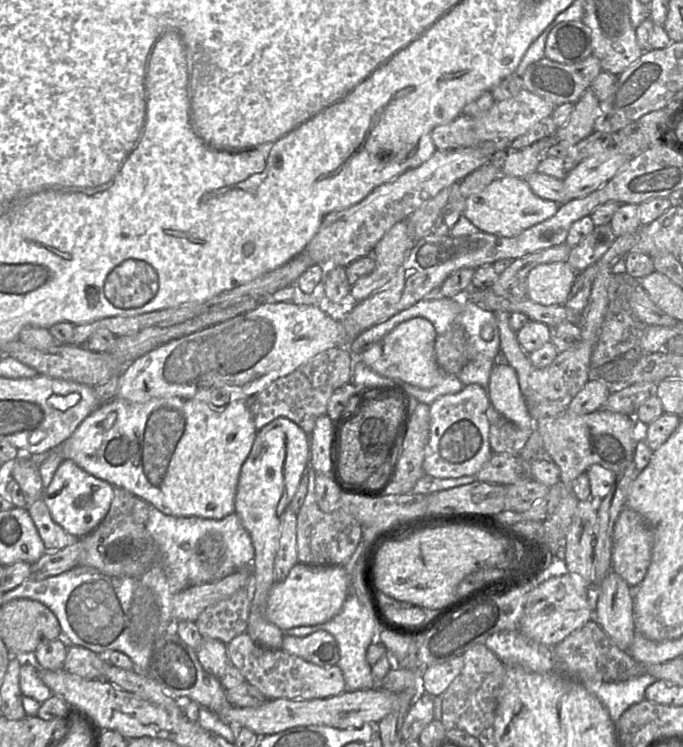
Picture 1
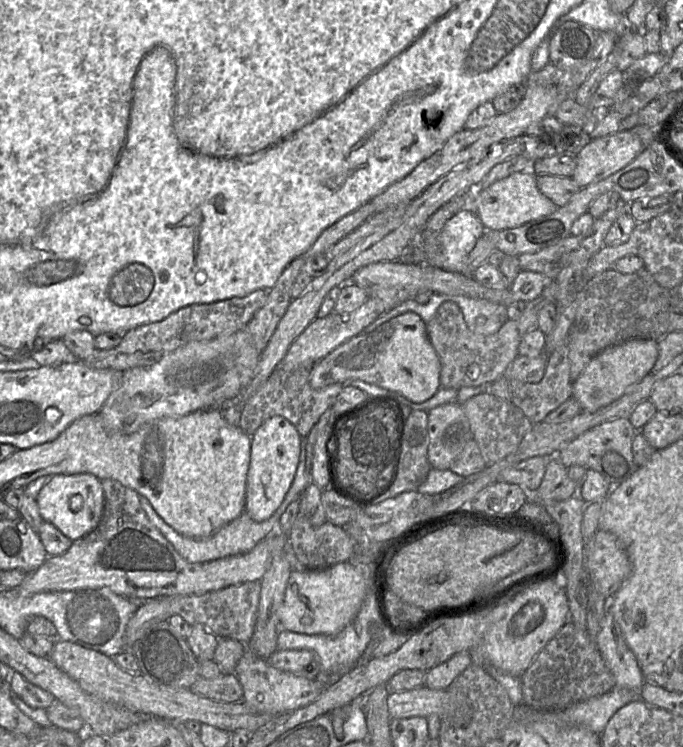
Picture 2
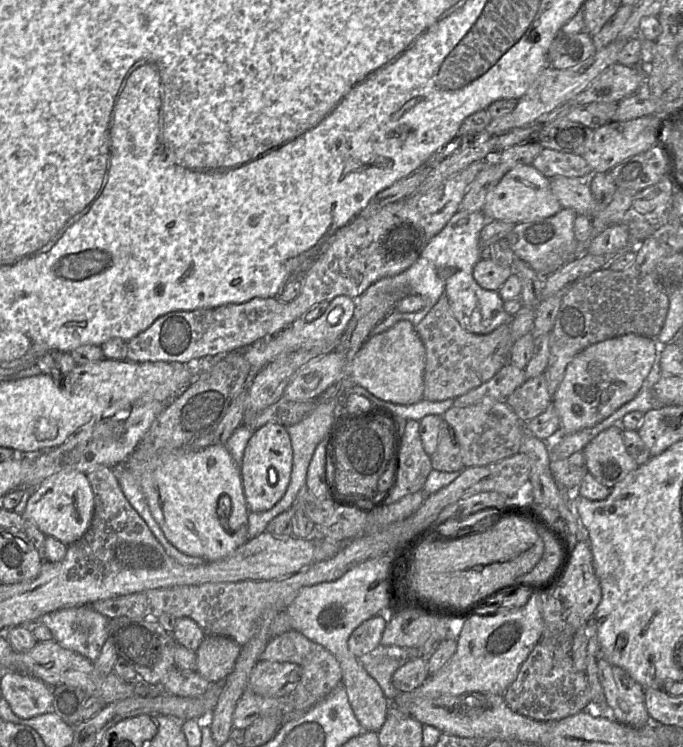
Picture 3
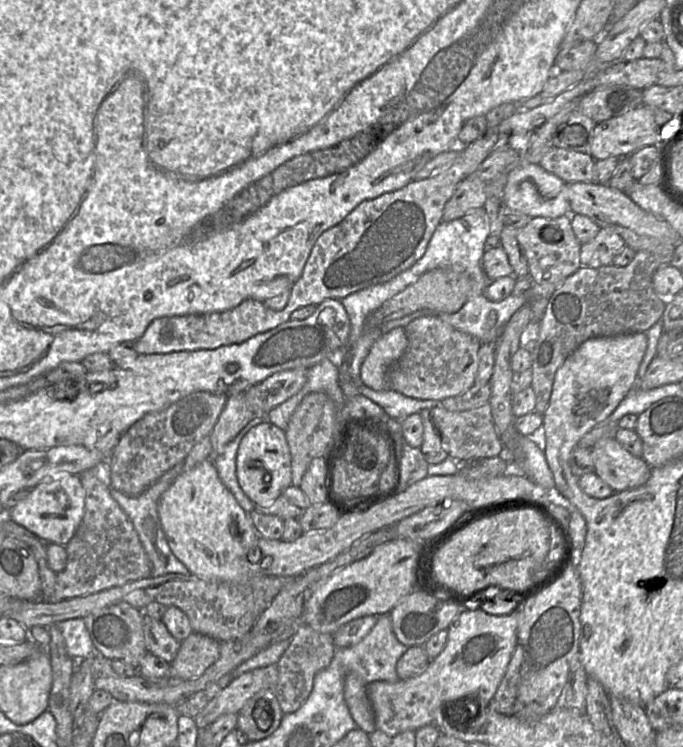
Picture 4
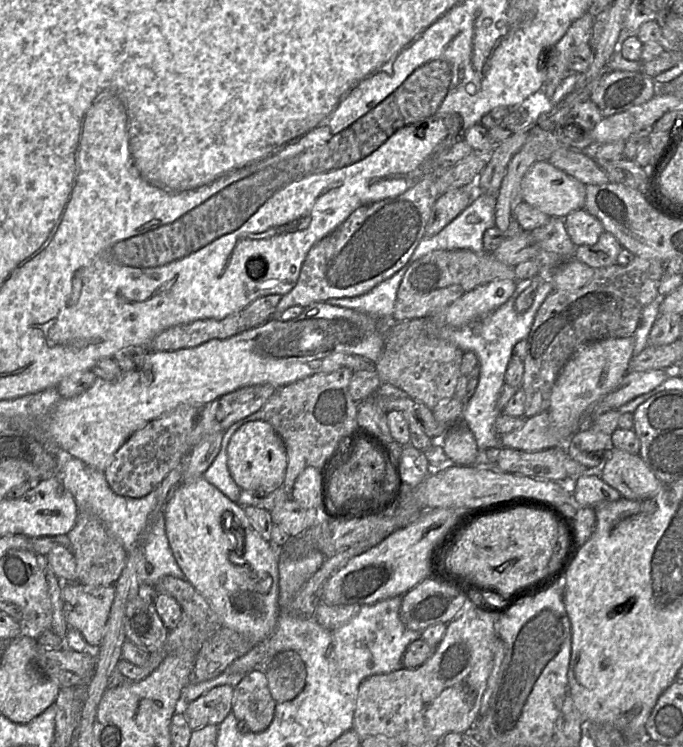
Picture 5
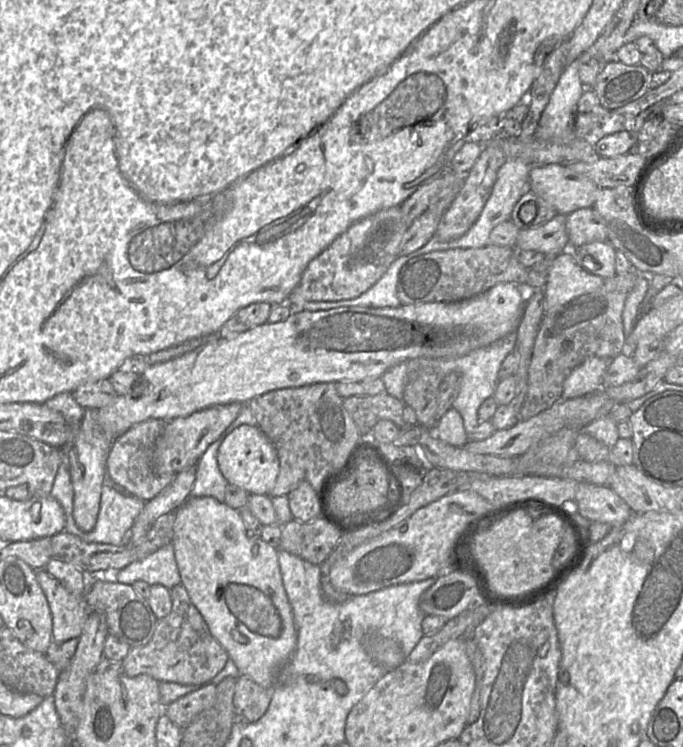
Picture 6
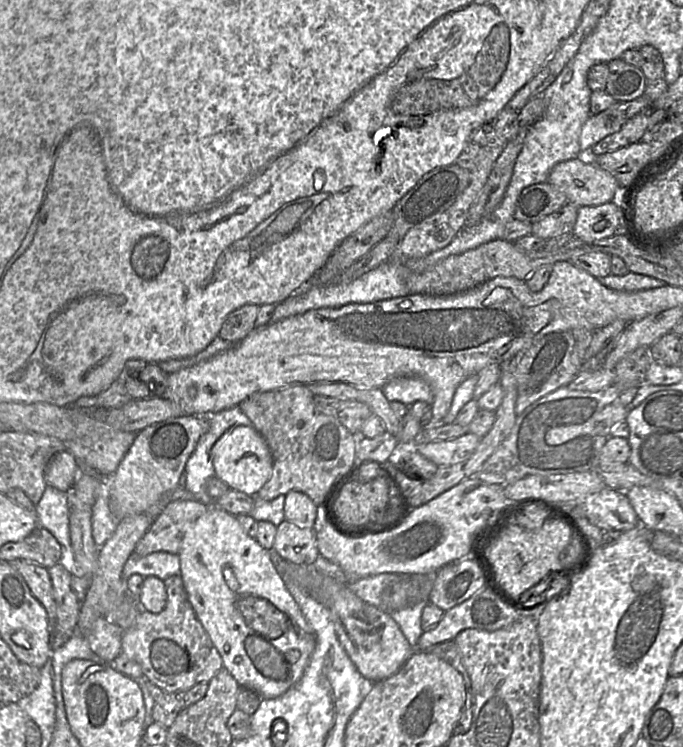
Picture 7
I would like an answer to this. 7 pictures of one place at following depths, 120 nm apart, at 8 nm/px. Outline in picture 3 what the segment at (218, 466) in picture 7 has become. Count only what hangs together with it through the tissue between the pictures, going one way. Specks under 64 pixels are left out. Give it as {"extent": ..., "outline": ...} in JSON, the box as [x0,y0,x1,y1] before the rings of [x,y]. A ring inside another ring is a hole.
{"extent":[240,422,292,511],"outline":[[[269,422],[254,431],[245,447],[240,467],[249,511],[267,511],[283,497],[290,483],[292,461],[291,439],[284,425]]]}

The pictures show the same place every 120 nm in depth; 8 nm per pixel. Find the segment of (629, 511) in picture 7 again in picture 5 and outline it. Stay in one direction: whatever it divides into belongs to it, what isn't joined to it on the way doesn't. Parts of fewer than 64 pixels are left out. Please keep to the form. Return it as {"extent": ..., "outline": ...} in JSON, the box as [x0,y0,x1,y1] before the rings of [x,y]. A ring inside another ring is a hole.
{"extent":[572,472,620,507],"outline":[[[587,472],[575,479],[572,501],[578,507],[594,507],[620,498],[620,493],[604,482],[598,473]]]}

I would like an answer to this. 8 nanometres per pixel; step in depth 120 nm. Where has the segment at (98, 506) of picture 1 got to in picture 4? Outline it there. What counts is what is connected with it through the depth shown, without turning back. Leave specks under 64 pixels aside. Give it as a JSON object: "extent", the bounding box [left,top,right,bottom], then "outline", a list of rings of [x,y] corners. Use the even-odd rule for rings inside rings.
{"extent":[10,475,85,546],"outline":[[[78,475],[52,477],[37,484],[26,498],[10,509],[10,520],[32,532],[44,543],[65,546],[82,521],[85,497],[85,489]]]}

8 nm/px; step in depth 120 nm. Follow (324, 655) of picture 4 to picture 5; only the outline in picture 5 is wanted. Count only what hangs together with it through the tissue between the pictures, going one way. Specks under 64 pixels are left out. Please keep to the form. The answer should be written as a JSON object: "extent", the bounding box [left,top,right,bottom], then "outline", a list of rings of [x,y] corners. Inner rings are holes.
{"extent":[263,650,306,703],"outline":[[[293,650],[276,654],[263,670],[270,693],[277,703],[294,699],[305,687],[306,666],[300,655]]]}

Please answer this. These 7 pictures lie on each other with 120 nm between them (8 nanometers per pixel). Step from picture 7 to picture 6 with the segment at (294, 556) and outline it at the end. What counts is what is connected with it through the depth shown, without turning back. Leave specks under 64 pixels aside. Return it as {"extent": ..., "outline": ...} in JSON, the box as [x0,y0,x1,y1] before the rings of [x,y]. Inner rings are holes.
{"extent":[279,518,341,566],"outline":[[[293,518],[281,526],[279,549],[320,566],[341,536],[338,529],[323,519],[301,522]]]}

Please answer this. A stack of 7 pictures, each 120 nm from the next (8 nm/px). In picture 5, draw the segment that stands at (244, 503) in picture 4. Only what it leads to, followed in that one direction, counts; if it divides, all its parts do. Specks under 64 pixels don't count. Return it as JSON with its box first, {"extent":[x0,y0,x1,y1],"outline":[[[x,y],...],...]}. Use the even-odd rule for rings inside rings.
{"extent":[203,411,263,503],"outline":[[[259,411],[249,415],[246,418],[233,424],[228,428],[223,436],[221,449],[210,467],[204,472],[203,477],[217,489],[219,489],[227,498],[237,503],[240,497],[241,489],[235,483],[230,475],[227,465],[227,447],[232,435],[244,424],[263,419],[263,412]]]}

